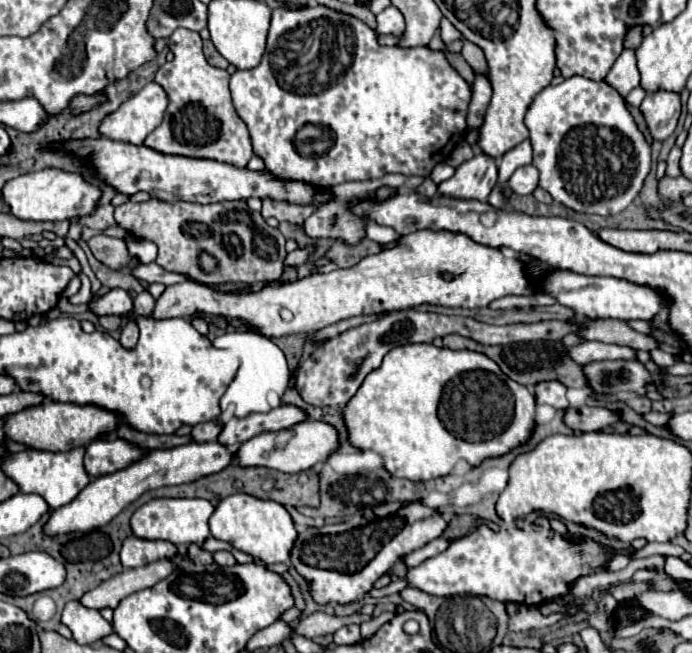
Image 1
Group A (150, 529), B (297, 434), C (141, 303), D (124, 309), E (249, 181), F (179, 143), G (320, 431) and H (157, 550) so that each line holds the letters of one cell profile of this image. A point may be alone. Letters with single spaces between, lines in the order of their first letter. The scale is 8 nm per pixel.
A
B G
C
D
E
F
H

